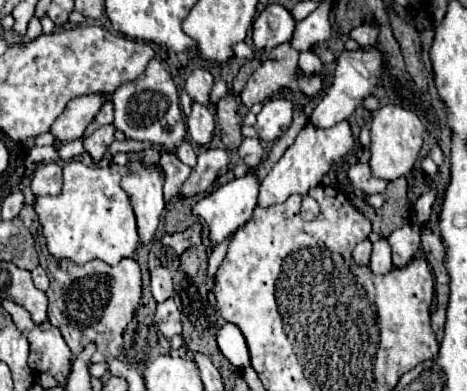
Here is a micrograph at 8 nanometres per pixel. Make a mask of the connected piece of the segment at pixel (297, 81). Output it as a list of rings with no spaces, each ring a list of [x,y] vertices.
[[[281,44],[273,48],[267,60],[251,74],[241,100],[245,106],[255,102],[265,102],[269,96],[277,94],[283,88],[291,92],[301,92],[305,96],[317,96],[323,88],[321,76],[297,76],[299,52],[291,44]]]

